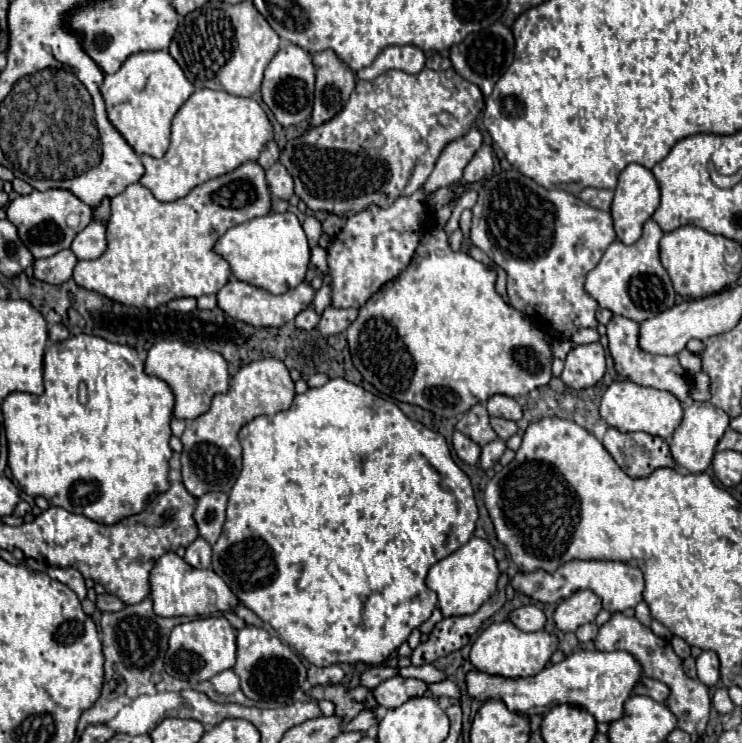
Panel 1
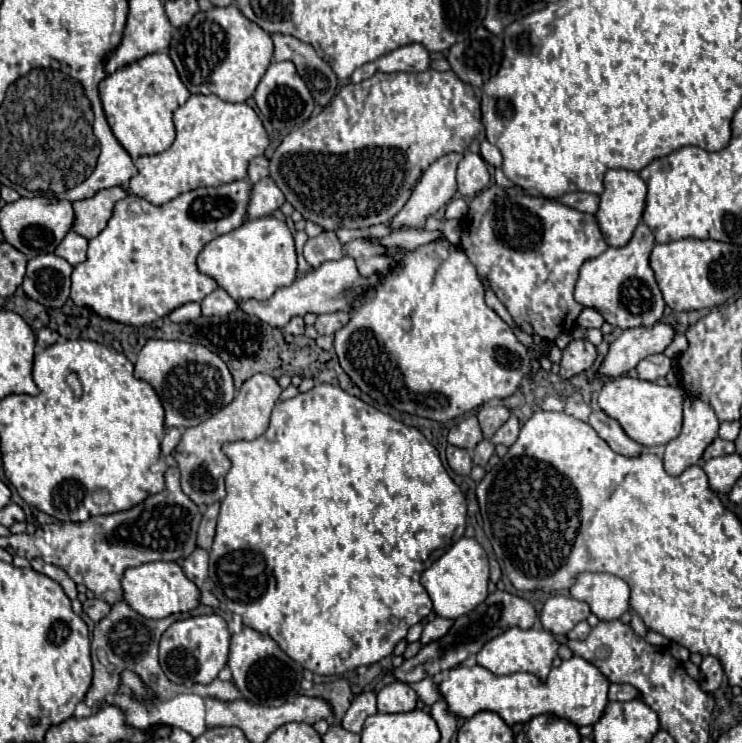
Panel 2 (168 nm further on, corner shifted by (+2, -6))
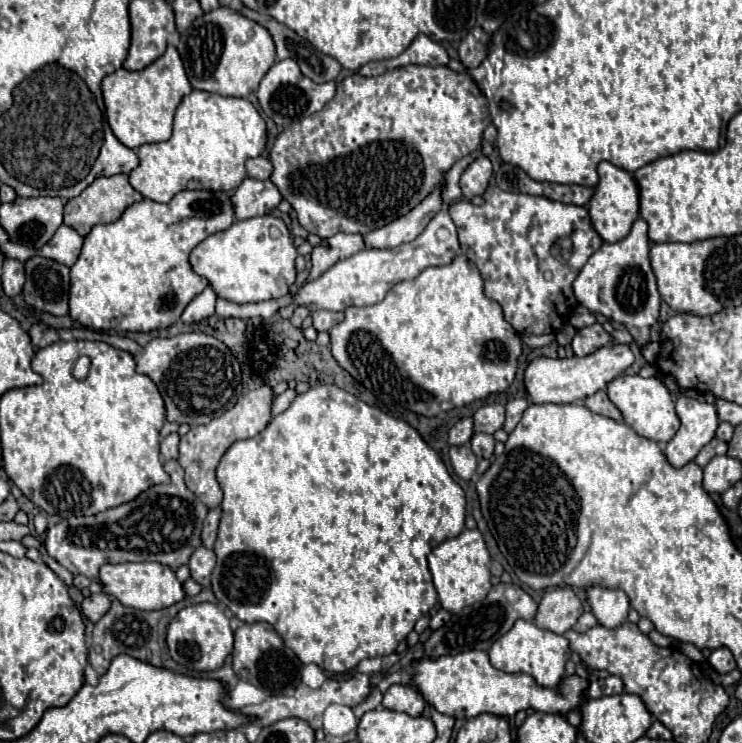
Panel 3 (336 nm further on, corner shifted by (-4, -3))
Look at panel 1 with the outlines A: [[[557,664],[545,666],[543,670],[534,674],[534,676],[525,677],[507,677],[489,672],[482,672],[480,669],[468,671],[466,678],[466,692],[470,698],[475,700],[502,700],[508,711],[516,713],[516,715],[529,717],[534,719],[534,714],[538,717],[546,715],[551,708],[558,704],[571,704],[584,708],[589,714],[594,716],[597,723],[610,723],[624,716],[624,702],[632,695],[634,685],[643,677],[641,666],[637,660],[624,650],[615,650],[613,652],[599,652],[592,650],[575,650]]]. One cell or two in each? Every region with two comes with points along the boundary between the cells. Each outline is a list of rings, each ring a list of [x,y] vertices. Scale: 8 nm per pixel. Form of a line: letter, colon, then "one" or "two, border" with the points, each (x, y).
A: one

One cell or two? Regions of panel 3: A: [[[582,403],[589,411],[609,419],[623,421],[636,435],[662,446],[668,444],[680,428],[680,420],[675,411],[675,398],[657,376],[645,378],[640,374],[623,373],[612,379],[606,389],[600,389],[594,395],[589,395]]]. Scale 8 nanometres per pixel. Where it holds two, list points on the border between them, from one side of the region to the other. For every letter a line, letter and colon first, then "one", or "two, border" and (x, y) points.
A: two, border (606, 389), (607, 397), (618, 409), (623, 420)

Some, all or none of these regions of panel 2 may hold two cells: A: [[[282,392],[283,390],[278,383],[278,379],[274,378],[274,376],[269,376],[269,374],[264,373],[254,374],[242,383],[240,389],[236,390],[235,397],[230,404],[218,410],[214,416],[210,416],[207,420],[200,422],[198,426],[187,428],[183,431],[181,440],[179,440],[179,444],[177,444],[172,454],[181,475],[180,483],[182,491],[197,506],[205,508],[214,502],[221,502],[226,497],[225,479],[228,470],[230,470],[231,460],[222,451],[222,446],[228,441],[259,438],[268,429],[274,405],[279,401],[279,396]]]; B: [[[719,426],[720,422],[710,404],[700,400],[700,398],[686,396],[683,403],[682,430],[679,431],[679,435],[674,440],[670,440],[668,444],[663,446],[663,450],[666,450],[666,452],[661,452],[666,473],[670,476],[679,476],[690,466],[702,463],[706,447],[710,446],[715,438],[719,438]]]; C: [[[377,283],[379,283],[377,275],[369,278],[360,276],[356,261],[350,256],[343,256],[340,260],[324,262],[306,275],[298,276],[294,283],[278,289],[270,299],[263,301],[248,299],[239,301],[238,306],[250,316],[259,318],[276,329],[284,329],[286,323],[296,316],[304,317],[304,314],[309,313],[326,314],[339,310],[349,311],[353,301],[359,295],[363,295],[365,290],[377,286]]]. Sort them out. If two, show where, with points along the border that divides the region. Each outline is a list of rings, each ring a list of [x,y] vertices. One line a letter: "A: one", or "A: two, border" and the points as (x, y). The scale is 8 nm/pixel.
A: one
B: one
C: one

